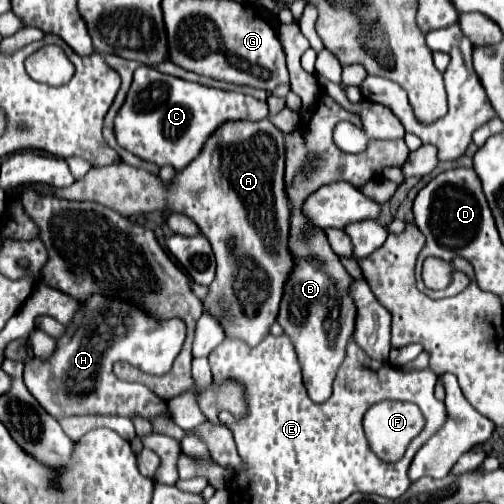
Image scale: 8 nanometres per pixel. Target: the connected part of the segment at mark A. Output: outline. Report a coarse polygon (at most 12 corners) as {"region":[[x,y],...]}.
{"region":[[220,128],[170,186],[128,164],[40,194],[170,208],[212,244],[204,312],[260,344],[292,274],[284,134]]}

